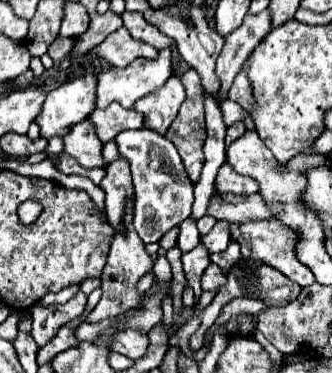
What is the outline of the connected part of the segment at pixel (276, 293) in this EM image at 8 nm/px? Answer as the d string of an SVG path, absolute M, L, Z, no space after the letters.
M243 260L241 264L237 264L237 268L233 268L233 272L227 274L227 284L219 290L219 294L216 294L213 301L203 312L203 324L201 324L199 330L190 338L190 347L194 351L198 351L202 346L201 343L201 332L205 332L219 316L221 308L233 300L235 296L247 296L247 298L259 298L263 300L267 306L285 306L289 300L295 300L297 294L299 294L299 286L293 284L289 278L285 278L281 272L277 272L275 268L269 268L267 264L259 264L259 266L253 266L249 264L249 260Z

